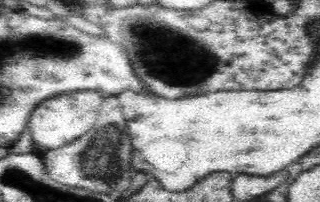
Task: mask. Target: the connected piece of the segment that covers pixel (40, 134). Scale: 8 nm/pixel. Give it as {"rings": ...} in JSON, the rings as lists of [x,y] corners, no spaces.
{"rings":[[[84,90],[63,93],[40,102],[31,113],[26,128],[31,133],[39,153],[65,146],[92,129],[104,97],[98,90]]]}

